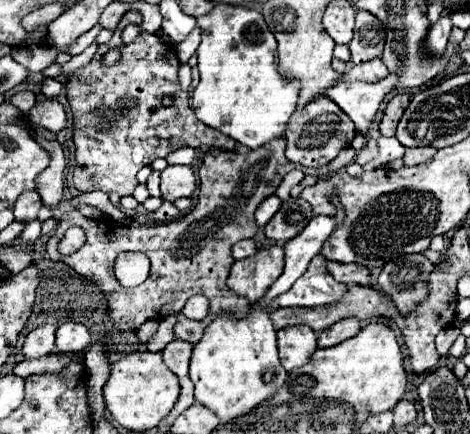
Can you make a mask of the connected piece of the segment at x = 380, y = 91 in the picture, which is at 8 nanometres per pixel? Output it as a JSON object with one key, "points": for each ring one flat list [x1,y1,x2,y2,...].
{"points":[[389,73,385,79,377,83,339,83,331,87,325,95,333,99,357,125,357,131,365,135,383,103,385,95,389,95,399,81,397,73]]}

